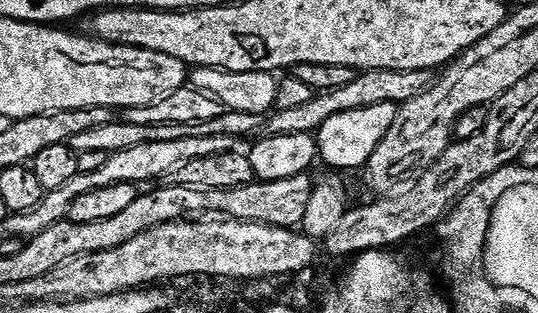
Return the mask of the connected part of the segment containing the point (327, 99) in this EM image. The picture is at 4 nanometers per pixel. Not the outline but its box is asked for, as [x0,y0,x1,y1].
[259,69,433,137]

